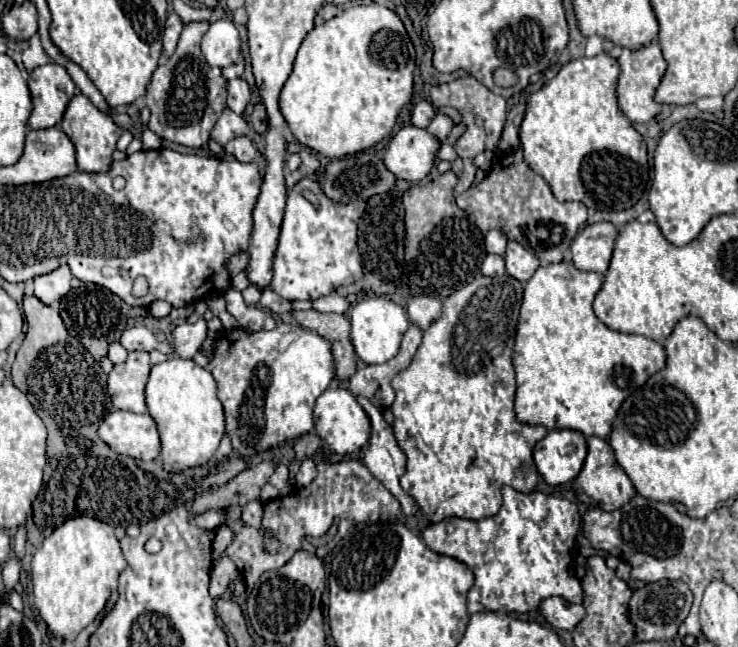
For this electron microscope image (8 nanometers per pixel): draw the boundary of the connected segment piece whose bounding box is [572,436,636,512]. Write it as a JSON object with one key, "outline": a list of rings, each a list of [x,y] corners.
{"outline":[[[588,438],[588,456],[584,460],[584,468],[582,472],[578,474],[578,478],[574,480],[572,484],[574,492],[576,492],[576,498],[588,506],[596,506],[596,508],[602,508],[602,510],[618,510],[622,504],[628,504],[636,490],[634,490],[634,484],[632,480],[628,478],[628,474],[618,466],[616,458],[614,458],[614,450],[612,446],[608,444],[608,440],[604,438]]]}

